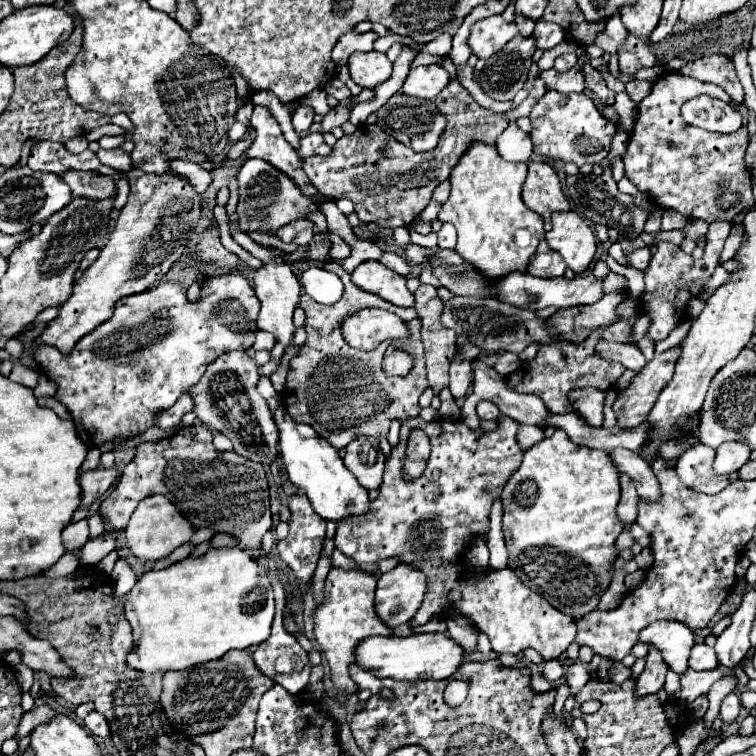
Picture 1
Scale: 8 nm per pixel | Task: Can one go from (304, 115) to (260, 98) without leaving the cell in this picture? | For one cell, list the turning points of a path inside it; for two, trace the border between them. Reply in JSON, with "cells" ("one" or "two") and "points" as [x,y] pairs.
{"cells":"two","points":[[292,108],[291,123],[293,129],[299,135],[301,135]]}

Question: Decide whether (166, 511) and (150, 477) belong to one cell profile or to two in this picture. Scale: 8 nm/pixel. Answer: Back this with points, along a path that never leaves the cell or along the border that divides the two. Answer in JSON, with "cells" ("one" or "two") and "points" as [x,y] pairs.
{"cells":"two","points":[[135,510],[145,497],[163,494],[166,498],[170,499],[170,502],[182,513],[182,516],[185,516],[186,520],[191,522],[191,525]]}

